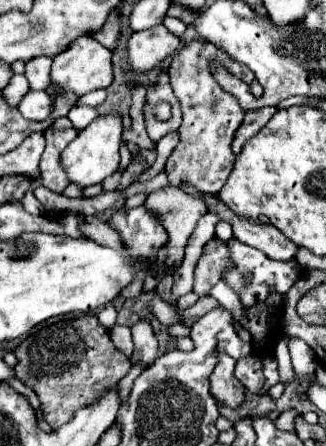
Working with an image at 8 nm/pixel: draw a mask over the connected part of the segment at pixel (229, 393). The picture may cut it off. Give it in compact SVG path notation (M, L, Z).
M220 353L218 363L210 375L210 385L212 385L210 389L214 397L228 407L236 407L244 401L244 387L234 377L234 367L236 367L236 361L230 355Z

